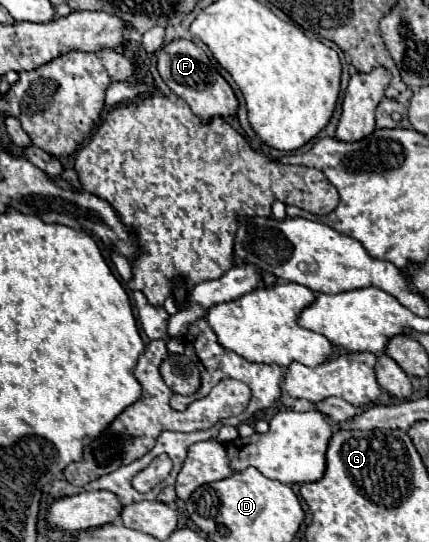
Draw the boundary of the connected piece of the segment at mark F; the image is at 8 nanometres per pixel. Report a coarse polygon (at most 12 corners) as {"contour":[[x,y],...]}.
{"contour":[[191,40],[157,54],[165,84],[203,120],[231,118],[237,98]]}

